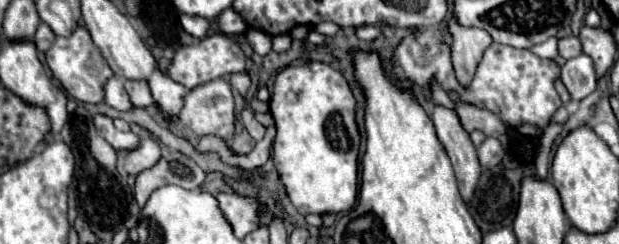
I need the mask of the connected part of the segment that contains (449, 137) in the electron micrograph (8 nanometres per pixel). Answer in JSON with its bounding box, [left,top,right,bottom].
[433,106,481,202]

